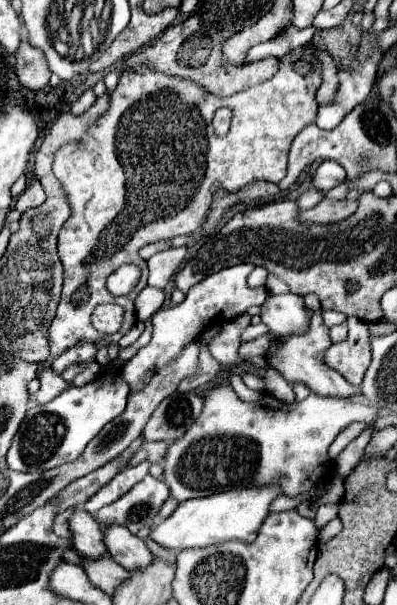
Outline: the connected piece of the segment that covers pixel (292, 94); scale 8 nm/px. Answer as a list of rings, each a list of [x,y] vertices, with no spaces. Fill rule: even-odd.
[[[306,43],[288,51],[288,54],[280,59],[280,69],[272,79],[242,93],[234,93],[230,97],[218,97],[214,93],[204,91],[204,87],[200,87],[194,81],[170,77],[166,73],[156,71],[150,65],[122,71],[118,87],[110,93],[108,111],[102,113],[98,121],[88,127],[80,141],[62,145],[54,155],[54,175],[62,183],[72,215],[68,217],[58,235],[58,255],[64,265],[64,289],[56,317],[48,329],[52,359],[82,341],[120,341],[120,337],[136,323],[134,299],[146,287],[148,279],[148,267],[146,261],[140,259],[138,249],[148,243],[172,239],[176,235],[188,235],[200,229],[208,219],[212,203],[212,185],[216,181],[220,181],[228,193],[236,193],[254,181],[278,183],[284,179],[292,139],[316,119],[318,111],[316,91],[322,83],[322,61],[316,59],[316,49],[318,47],[314,43]],[[296,59],[311,63],[312,75],[298,75],[292,67],[292,61]],[[220,107],[234,109],[230,131],[224,137],[218,137],[212,127],[212,117]],[[124,263],[138,265],[142,269],[142,277],[132,293],[124,297],[114,297],[106,289],[106,279]],[[100,303],[118,303],[124,309],[124,321],[118,333],[94,335],[90,315]]]

